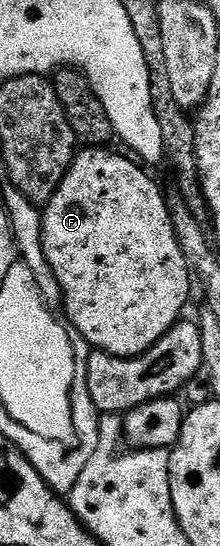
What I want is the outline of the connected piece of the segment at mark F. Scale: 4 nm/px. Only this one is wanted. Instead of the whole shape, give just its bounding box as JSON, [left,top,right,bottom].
[41,146,192,356]

